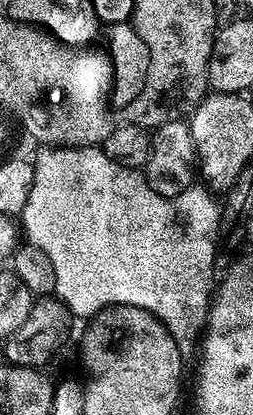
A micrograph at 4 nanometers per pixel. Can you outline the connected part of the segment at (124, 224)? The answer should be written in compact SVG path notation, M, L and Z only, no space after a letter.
M98 146L43 149L39 159L34 160L34 164L33 189L29 189L29 201L21 216L21 231L26 242L41 249L41 253L47 254L50 263L53 264L53 274L57 277L54 294L58 296L58 299L68 307L75 317L80 317L80 315L94 317L110 306L129 305L145 309L149 313L153 313L153 317L157 317L161 321L161 325L165 325L165 329L169 329L169 337L173 337L173 341L177 341L177 349L184 357L194 356L200 346L203 329L207 324L207 310L211 307L211 296L217 283L215 251L217 252L219 242L221 207L216 196L208 191L206 186L192 185L189 189L185 189L185 193L177 193L177 197L161 197L161 193L153 193L153 189L147 184L147 176L142 170L117 165L117 161L109 158Z

